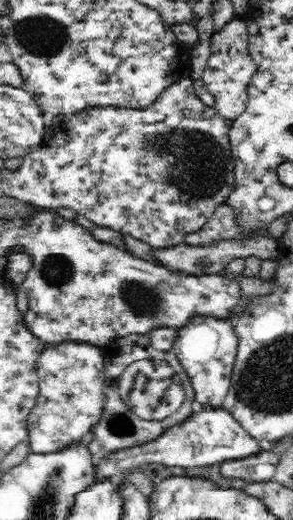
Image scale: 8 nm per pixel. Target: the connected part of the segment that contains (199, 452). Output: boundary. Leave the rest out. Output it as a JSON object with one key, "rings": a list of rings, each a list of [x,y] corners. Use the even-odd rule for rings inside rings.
{"rings":[[[200,406],[198,412],[189,416],[179,426],[166,428],[161,436],[142,445],[119,449],[104,454],[97,462],[96,480],[105,477],[120,478],[128,470],[140,467],[142,464],[164,464],[185,468],[207,468],[223,461],[237,460],[257,454],[261,451],[257,440],[253,438],[239,422],[223,408]]]}

